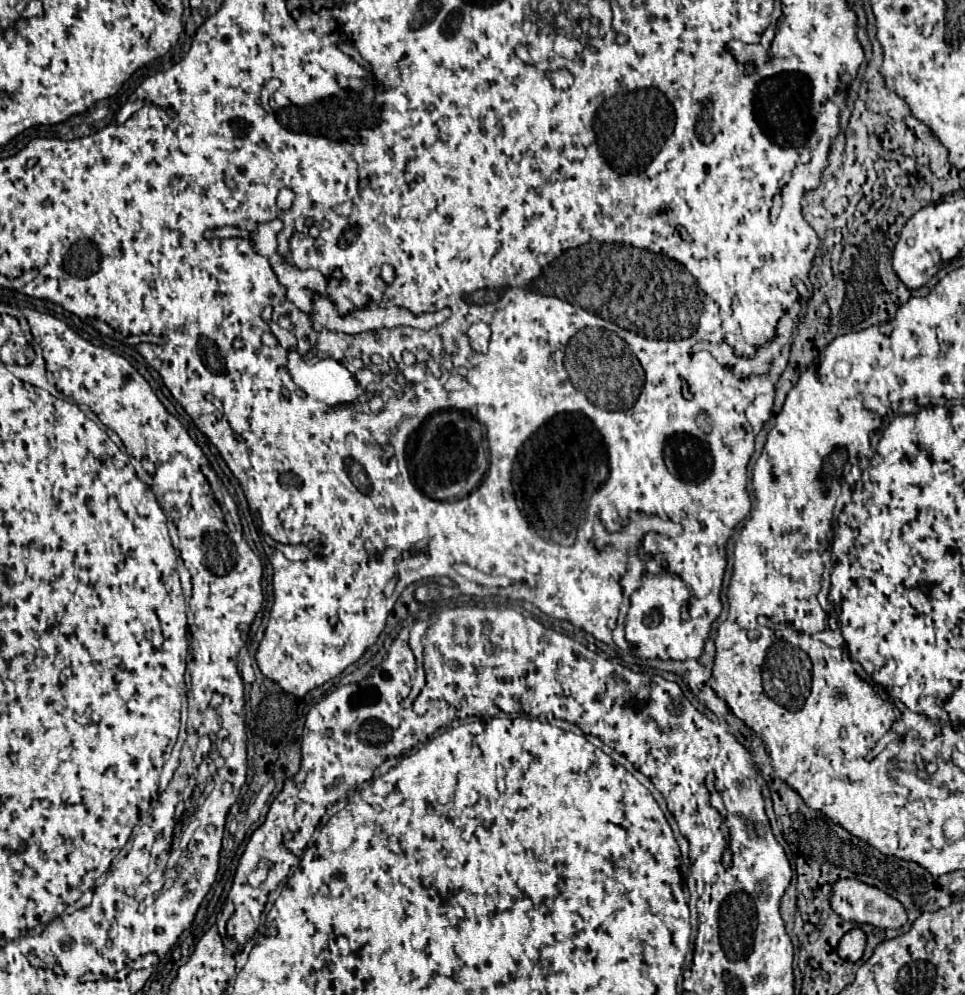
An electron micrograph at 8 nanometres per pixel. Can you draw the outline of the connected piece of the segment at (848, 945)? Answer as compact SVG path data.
M856 927L840 939L838 955L846 961L858 961L864 953L864 947L866 947L866 933L860 927Z

